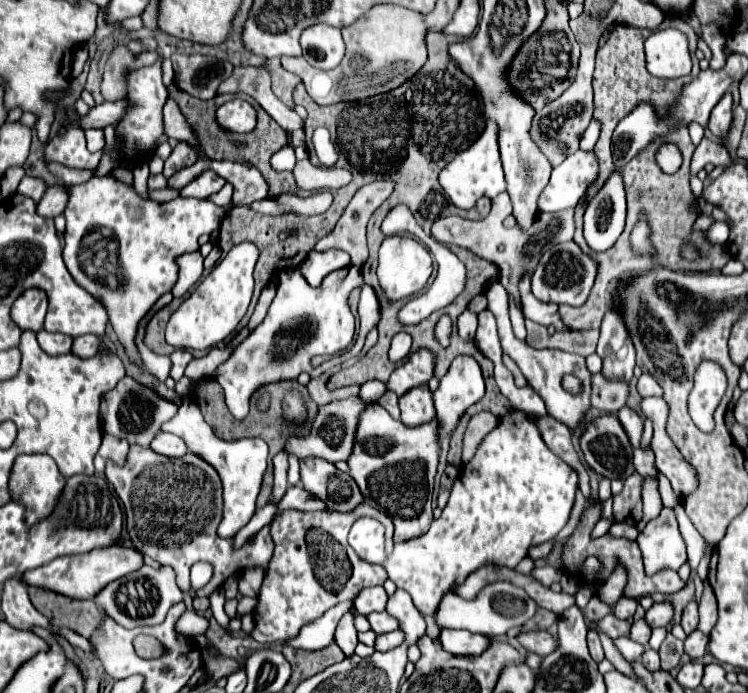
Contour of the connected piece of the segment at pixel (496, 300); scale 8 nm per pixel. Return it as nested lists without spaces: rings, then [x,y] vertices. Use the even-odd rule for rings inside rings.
[[[492,282],[490,288],[486,290],[486,296],[488,296],[488,310],[494,314],[496,324],[498,324],[498,338],[500,338],[500,344],[502,344],[502,352],[508,354],[518,364],[518,368],[526,376],[528,384],[534,390],[538,390],[538,394],[546,402],[546,408],[550,410],[550,416],[554,416],[556,420],[564,422],[568,428],[580,426],[582,416],[590,408],[590,372],[586,368],[584,356],[568,354],[568,352],[554,350],[554,348],[546,348],[546,350],[530,348],[526,342],[518,340],[514,336],[514,332],[512,332],[512,324],[510,324],[510,316],[508,316],[508,294],[506,294],[506,290],[498,282]],[[566,374],[572,374],[572,376],[576,376],[582,382],[582,390],[578,394],[570,394],[570,392],[566,392],[562,388],[562,378]]]

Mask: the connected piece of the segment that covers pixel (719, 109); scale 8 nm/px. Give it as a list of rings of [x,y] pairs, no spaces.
[[[726,92],[720,102],[714,106],[710,120],[708,120],[708,130],[718,136],[724,138],[728,134],[728,128],[732,124],[732,94]]]

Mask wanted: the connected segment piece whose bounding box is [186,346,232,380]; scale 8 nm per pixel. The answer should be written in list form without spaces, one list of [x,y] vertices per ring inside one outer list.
[[[230,346],[224,348],[212,348],[206,356],[202,358],[194,358],[188,366],[186,366],[186,376],[192,380],[200,380],[200,378],[208,378],[214,374],[214,370],[226,362],[226,358],[230,358],[232,350]]]

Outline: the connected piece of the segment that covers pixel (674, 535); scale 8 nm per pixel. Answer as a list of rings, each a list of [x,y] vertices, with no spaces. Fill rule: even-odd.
[[[664,508],[656,520],[650,520],[636,538],[646,574],[662,568],[678,570],[686,562],[686,544],[680,536],[678,522],[670,508]]]

